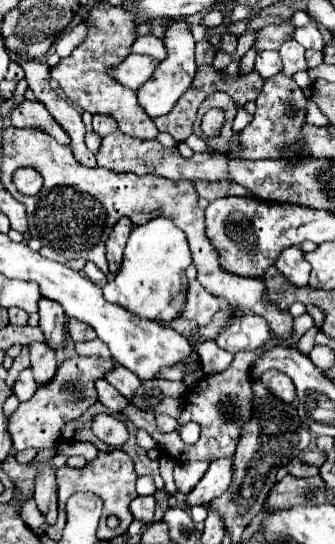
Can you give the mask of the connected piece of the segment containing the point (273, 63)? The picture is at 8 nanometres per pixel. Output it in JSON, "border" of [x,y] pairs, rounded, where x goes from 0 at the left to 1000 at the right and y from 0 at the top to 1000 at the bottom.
{"border":[[[770,96],[758,129],[764,129],[788,147],[800,147],[800,143],[818,140],[818,136],[830,136],[830,132],[842,129],[836,99],[830,99],[830,96]]]}

